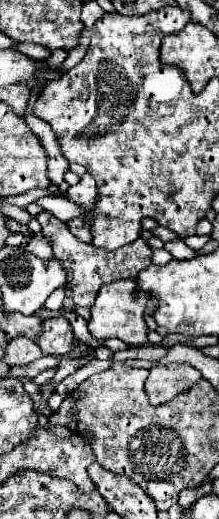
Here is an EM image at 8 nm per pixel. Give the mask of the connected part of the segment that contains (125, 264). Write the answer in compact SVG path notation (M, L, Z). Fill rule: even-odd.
M41 211L39 215L35 215L35 219L41 223L41 233L43 239L51 243L55 257L61 261L61 265L67 271L67 297L81 307L91 307L95 301L97 291L101 289L101 285L105 283L113 283L117 279L135 279L137 273L141 269L147 269L153 263L153 249L149 247L147 239L139 237L137 241L123 245L115 251L109 249L101 249L95 247L93 243L81 243L77 241L77 237L69 231L67 223L53 217L49 211Z

